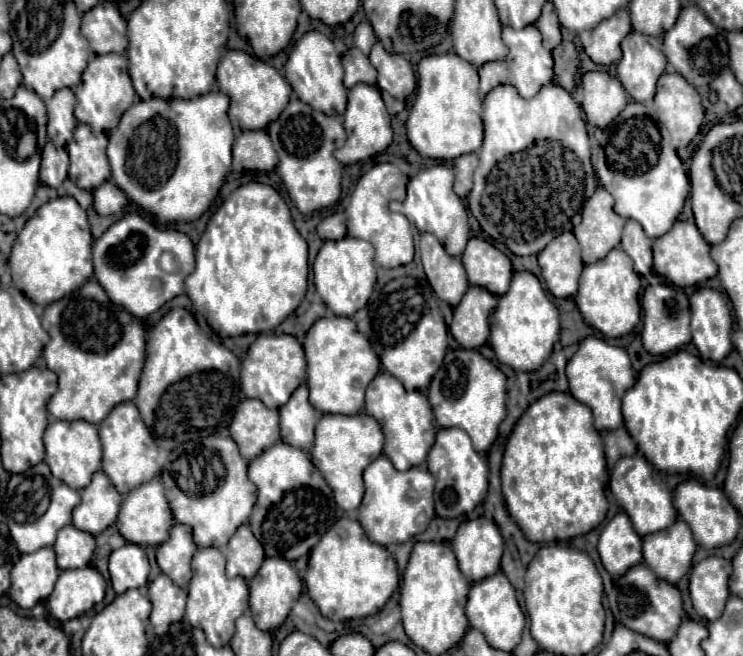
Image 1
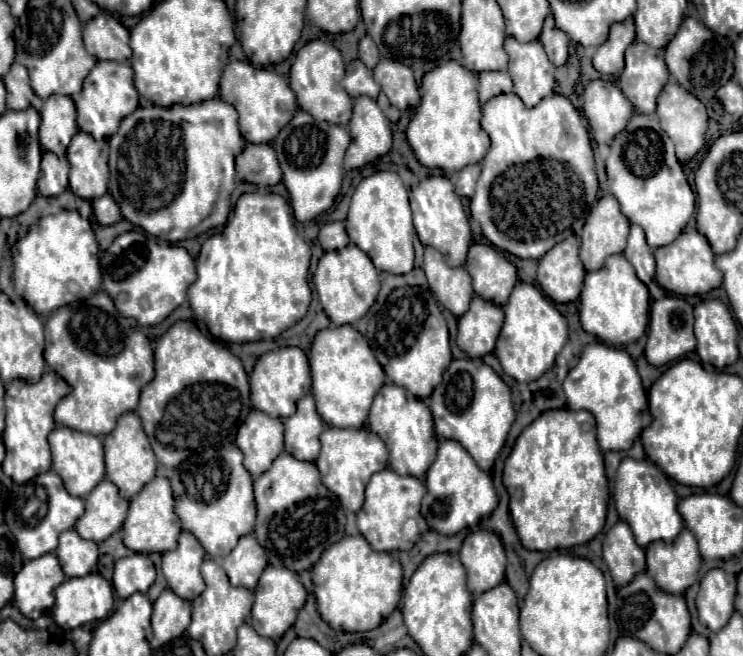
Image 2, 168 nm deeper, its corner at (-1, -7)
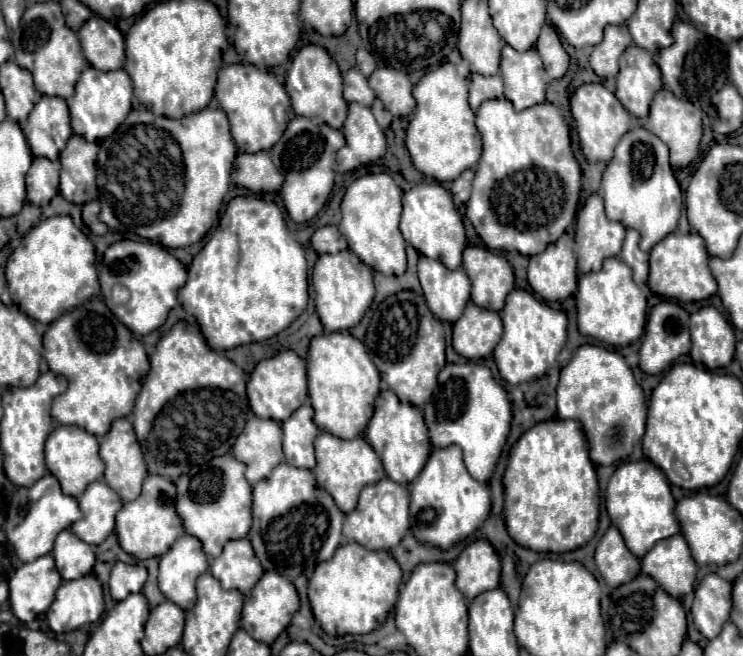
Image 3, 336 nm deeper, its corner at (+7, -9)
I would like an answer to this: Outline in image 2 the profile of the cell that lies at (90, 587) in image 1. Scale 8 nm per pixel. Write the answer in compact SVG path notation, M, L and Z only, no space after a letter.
M90 573L84 577L70 577L54 591L54 595L56 595L56 603L52 607L52 615L54 615L54 621L62 629L76 629L84 623L106 619L114 607L112 585L100 573Z

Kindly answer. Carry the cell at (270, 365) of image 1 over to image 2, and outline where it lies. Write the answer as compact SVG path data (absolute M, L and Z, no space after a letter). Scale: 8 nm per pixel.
M282 347L268 351L256 361L250 373L252 407L272 417L290 417L296 411L296 401L308 393L310 383L310 365L300 347Z

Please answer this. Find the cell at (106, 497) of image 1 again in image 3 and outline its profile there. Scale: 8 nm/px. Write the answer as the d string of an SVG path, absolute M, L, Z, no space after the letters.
M94 481L78 503L82 519L72 525L72 533L82 541L88 541L88 545L100 545L114 531L114 517L122 507L120 497L116 497L104 481Z

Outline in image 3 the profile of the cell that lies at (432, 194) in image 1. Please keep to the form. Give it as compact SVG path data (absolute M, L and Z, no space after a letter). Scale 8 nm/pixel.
M418 183L408 189L402 197L402 217L400 231L404 239L422 255L438 259L448 269L458 269L462 265L462 251L466 247L466 231L460 213L452 203L452 195L438 183Z

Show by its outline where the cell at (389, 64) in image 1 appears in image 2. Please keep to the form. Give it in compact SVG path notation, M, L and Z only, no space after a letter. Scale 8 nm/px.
M380 59L380 63L374 67L374 79L382 87L390 103L400 111L416 107L420 103L420 93L412 69L404 67L404 63L392 63L392 59Z

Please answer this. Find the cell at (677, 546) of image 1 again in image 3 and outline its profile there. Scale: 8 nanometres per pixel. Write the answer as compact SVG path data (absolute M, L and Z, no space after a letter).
M678 533L676 537L668 537L664 541L658 541L654 545L654 549L650 553L646 553L646 557L642 559L642 573L650 575L668 595L672 595L676 599L682 599L684 595L688 595L694 589L698 567L696 567L696 561L692 561L688 543Z

